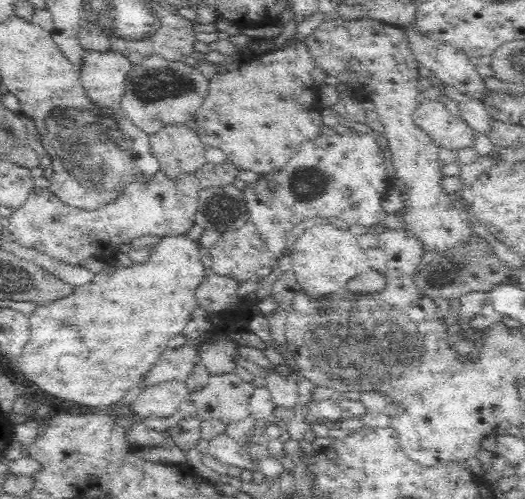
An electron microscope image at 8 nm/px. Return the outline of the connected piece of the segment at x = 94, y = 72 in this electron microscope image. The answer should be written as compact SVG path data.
M89 51L80 80L88 98L100 108L118 113L122 109L125 82L133 63L119 51Z

